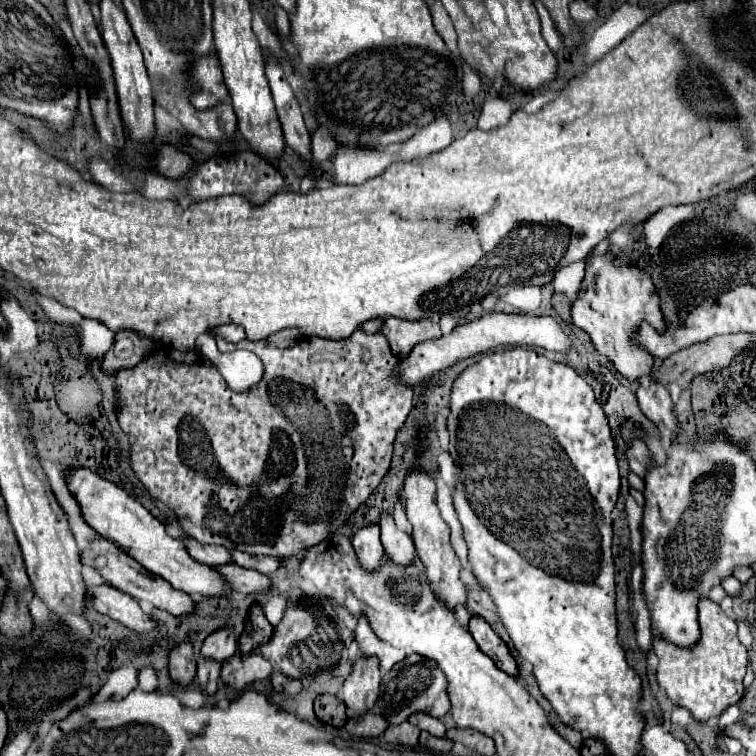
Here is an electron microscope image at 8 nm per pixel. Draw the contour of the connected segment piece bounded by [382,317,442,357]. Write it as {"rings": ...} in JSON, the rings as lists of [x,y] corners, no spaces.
{"rings":[[[388,317],[384,319],[382,333],[386,335],[392,351],[396,357],[406,357],[410,349],[418,341],[426,341],[430,337],[440,337],[440,325],[432,323],[428,319],[422,321],[402,321],[398,317]]]}

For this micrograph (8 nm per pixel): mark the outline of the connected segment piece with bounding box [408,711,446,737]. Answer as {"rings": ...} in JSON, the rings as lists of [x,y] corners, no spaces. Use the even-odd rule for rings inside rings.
{"rings":[[[420,711],[412,713],[408,717],[408,721],[412,725],[416,725],[416,727],[420,727],[420,729],[432,733],[432,735],[436,735],[436,737],[444,737],[444,733],[446,733],[446,727],[442,725],[442,721],[436,719],[436,717],[432,717],[432,715],[428,715],[428,713],[420,713]]]}

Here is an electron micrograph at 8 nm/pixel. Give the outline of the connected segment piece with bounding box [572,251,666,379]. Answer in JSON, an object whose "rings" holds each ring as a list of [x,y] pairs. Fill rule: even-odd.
{"rings":[[[610,251],[598,257],[588,257],[580,293],[572,303],[572,321],[576,327],[584,329],[590,335],[598,353],[608,357],[614,367],[628,379],[640,379],[648,375],[654,363],[654,359],[646,351],[630,345],[634,329],[642,321],[648,321],[658,331],[666,327],[650,275],[636,265],[616,265],[616,257]]]}

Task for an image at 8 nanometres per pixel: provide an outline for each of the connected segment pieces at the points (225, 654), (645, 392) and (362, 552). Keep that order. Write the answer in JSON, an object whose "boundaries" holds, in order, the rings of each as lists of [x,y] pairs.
{"boundaries":[[[[232,625],[220,627],[218,631],[210,633],[202,643],[202,655],[216,661],[224,661],[232,657],[236,649],[238,649],[238,635]]],[[[652,377],[648,387],[638,385],[636,399],[638,399],[638,405],[640,405],[642,413],[650,421],[654,421],[656,425],[664,423],[670,429],[676,427],[676,421],[672,417],[672,399],[668,395],[668,389],[662,383],[658,383],[654,377]]],[[[376,523],[362,527],[356,531],[356,535],[352,537],[352,545],[358,553],[358,559],[362,561],[362,565],[366,569],[374,569],[384,557],[384,547],[380,541],[380,527]]]]}

